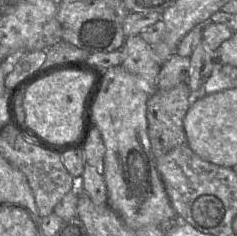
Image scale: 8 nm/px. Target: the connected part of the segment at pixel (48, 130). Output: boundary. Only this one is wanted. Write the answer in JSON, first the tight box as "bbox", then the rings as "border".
{"bbox":[16,70,98,144],"border":[[[62,70],[42,78],[32,84],[24,96],[16,99],[17,111],[25,123],[44,139],[55,143],[63,144],[80,137],[85,129],[86,106],[96,88],[98,76],[93,72],[81,70]]]}

